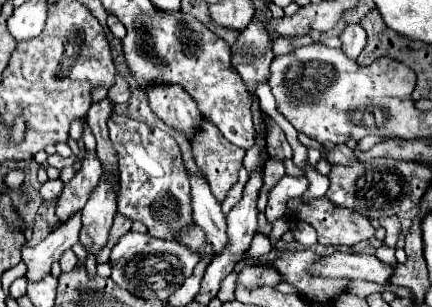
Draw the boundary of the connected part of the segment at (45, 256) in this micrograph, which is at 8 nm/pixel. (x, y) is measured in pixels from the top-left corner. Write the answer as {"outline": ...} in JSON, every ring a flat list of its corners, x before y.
{"outline":[[74,215,68,223,62,223,52,231,40,245,28,247,24,245,22,261,26,265,26,279,36,283,42,281,48,273,54,261,60,259,60,255,70,249,74,243,78,243,80,233,80,215]]}

